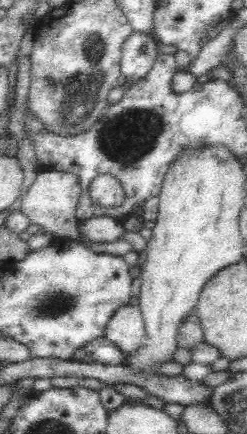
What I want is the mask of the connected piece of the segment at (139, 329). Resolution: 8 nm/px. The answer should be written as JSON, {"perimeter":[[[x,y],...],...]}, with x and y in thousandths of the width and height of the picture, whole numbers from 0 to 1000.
{"perimeter":[[[486,705],[421,760],[421,774],[498,811],[502,823],[559,811],[591,779],[591,749],[563,705]]]}

